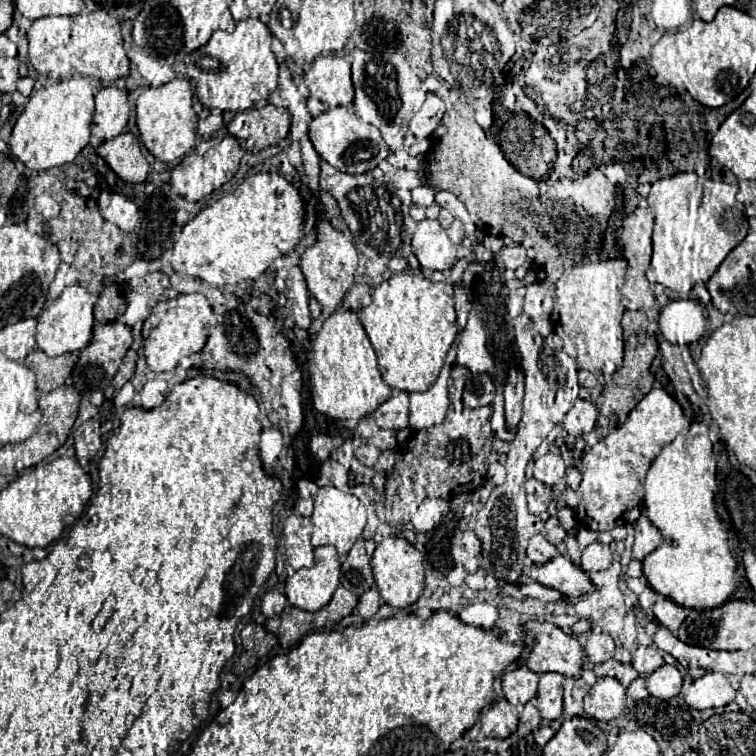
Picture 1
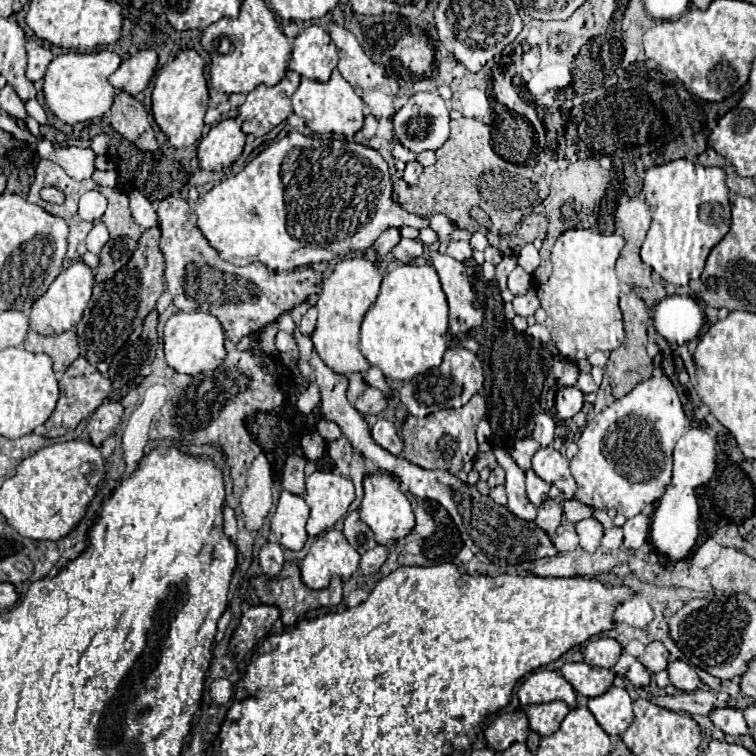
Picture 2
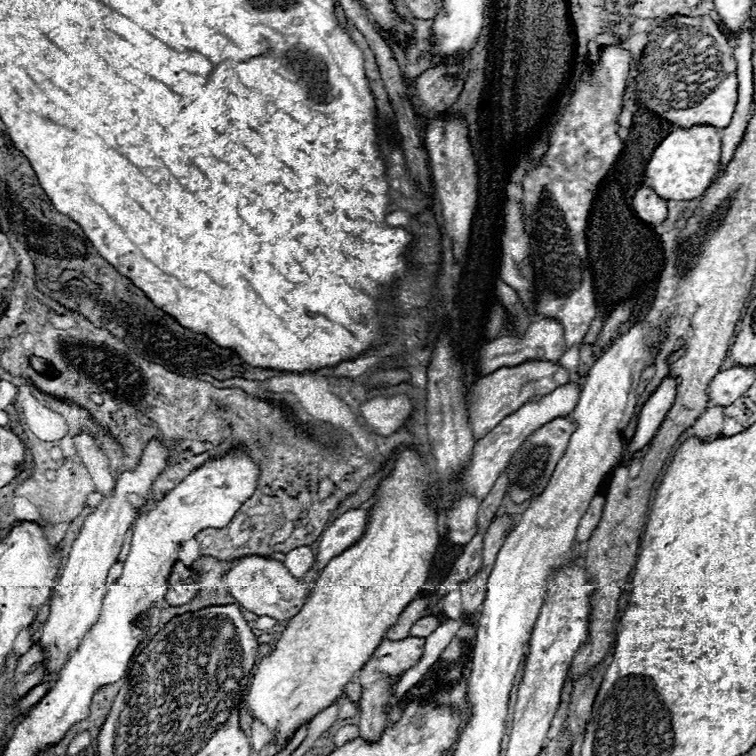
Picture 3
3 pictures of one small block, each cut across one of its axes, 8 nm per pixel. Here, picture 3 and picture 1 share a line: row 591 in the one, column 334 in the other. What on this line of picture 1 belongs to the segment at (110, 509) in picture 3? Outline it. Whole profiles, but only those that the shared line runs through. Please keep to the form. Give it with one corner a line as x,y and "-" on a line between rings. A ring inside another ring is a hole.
338,54
320,56
304,74
310,96
326,102
328,106
350,106
354,96
350,84
350,62

